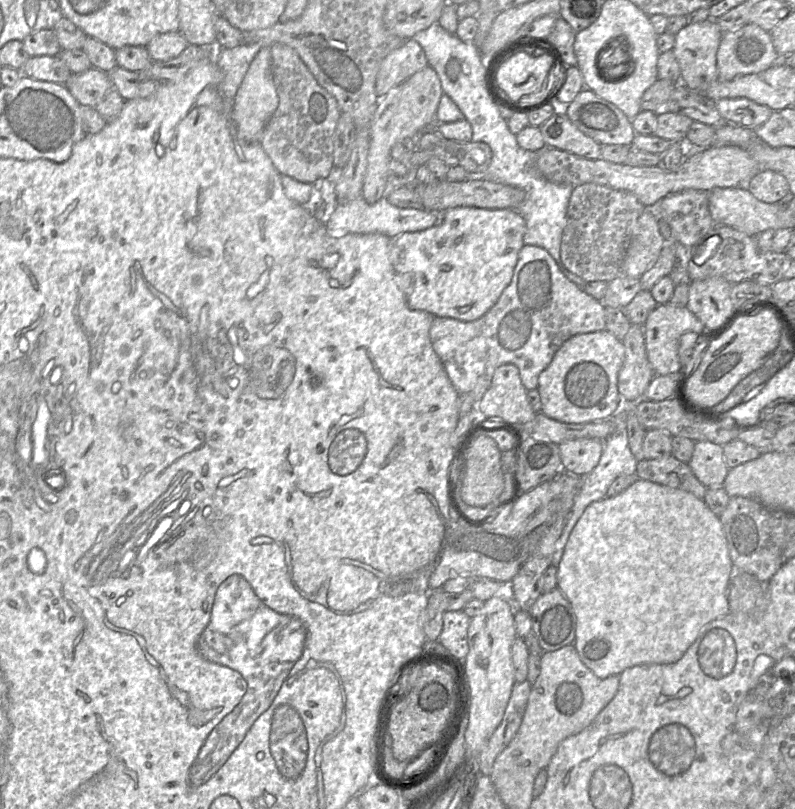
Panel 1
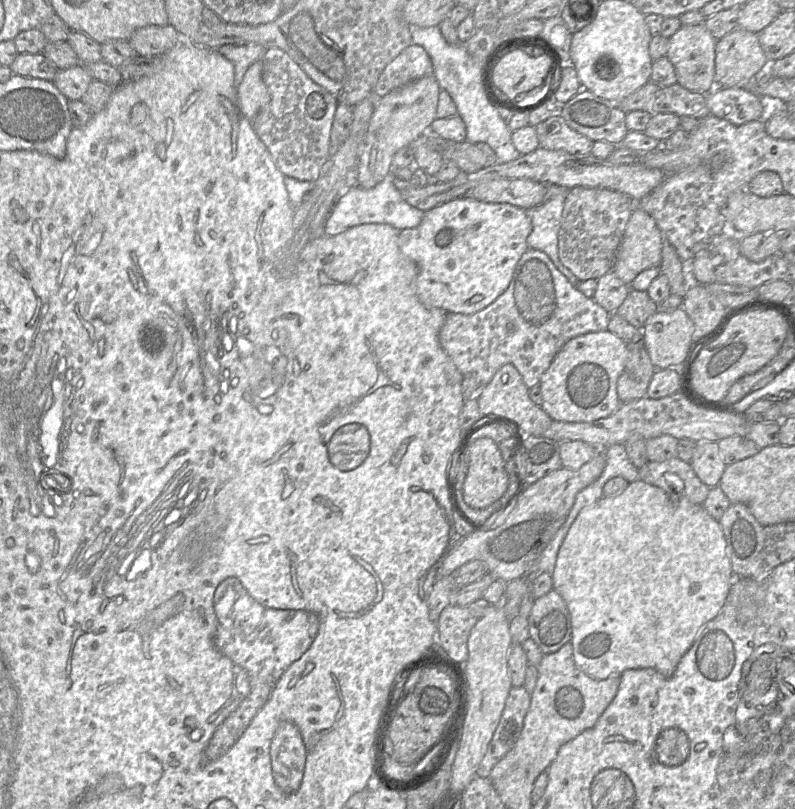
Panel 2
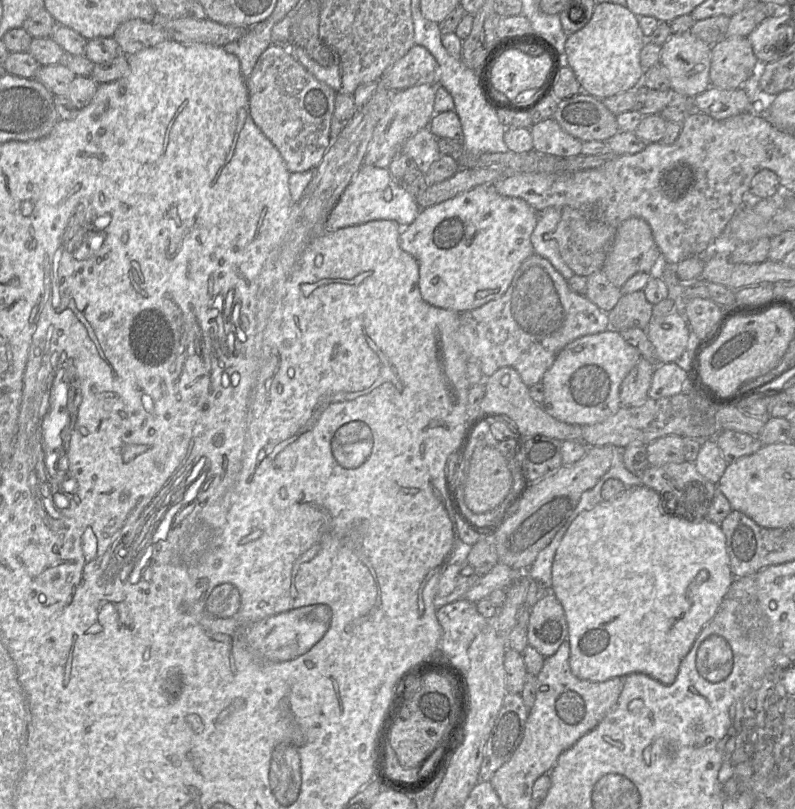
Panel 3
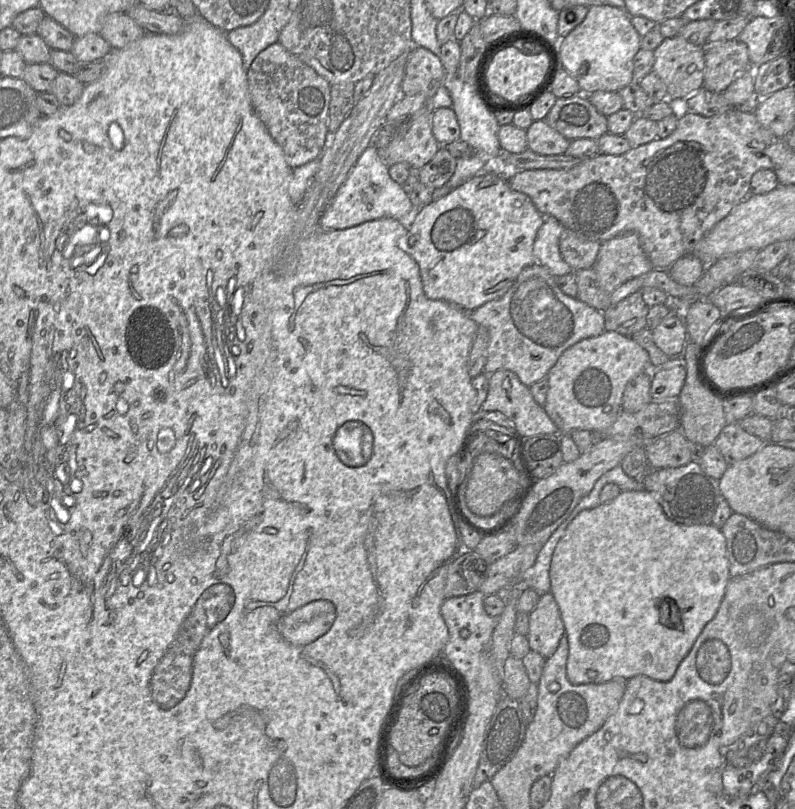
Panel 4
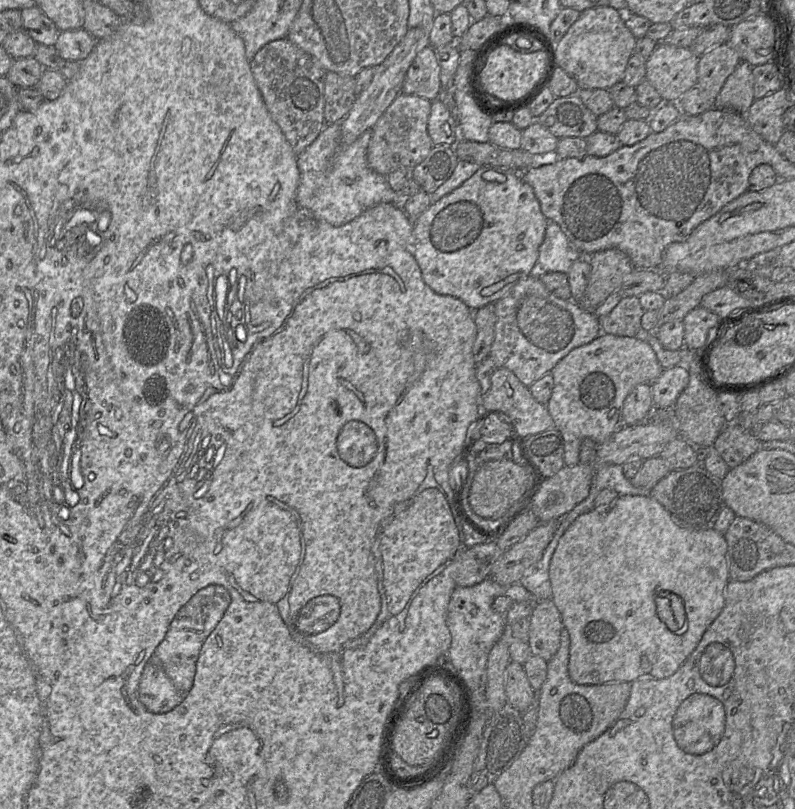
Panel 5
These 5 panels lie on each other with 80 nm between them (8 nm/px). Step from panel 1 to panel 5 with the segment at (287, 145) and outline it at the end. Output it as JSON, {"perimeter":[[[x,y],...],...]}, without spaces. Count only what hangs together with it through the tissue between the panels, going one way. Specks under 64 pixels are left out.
{"perimeter":[[[287,38],[262,47],[250,62],[250,69],[265,106],[298,156],[326,126],[324,117],[324,74],[320,64]]]}

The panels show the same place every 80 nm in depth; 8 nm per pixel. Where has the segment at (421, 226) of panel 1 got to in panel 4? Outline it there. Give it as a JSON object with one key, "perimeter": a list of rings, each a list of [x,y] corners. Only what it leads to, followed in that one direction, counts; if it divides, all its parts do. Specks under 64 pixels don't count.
{"perimeter":[[[371,139],[370,145],[360,155],[348,178],[339,188],[331,205],[320,220],[320,227],[327,231],[351,228],[367,221],[394,218],[408,221],[415,212],[409,195],[389,174],[389,166],[379,156]]]}

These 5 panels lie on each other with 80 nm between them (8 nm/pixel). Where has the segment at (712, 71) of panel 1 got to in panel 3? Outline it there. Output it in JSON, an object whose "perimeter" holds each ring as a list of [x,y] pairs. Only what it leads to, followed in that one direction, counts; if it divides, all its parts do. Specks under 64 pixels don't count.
{"perimeter":[[[690,31],[673,34],[662,45],[659,63],[668,71],[671,89],[695,97],[710,87],[711,46]]]}

